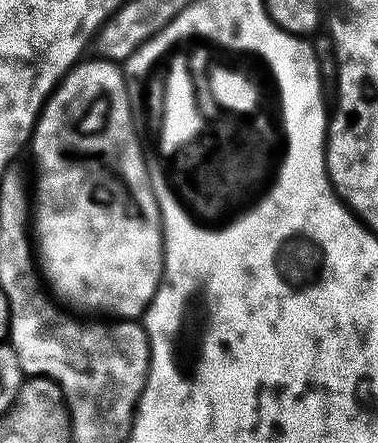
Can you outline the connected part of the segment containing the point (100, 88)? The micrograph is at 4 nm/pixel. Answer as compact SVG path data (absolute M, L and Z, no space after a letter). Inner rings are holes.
M99 57L93 60L93 63L77 62L57 83L55 91L48 96L48 102L41 109L40 117L32 128L30 151L32 147L36 167L40 170L40 192L37 195L35 192L34 195L34 243L38 248L39 270L57 300L65 299L76 307L101 307L106 314L116 315L112 317L117 320L136 321L143 316L148 304L155 297L156 290L160 288L160 280L164 277L164 228L160 226L160 210L148 180L144 147L136 136L138 125L132 120L132 106L128 100L128 84L124 82L123 70L111 61Z

